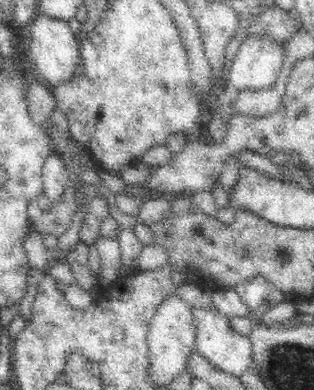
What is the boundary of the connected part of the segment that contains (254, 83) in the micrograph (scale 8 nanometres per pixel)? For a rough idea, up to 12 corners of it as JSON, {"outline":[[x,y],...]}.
{"outline":[[266,36],[245,38],[230,69],[239,94],[280,77],[283,50]]}

